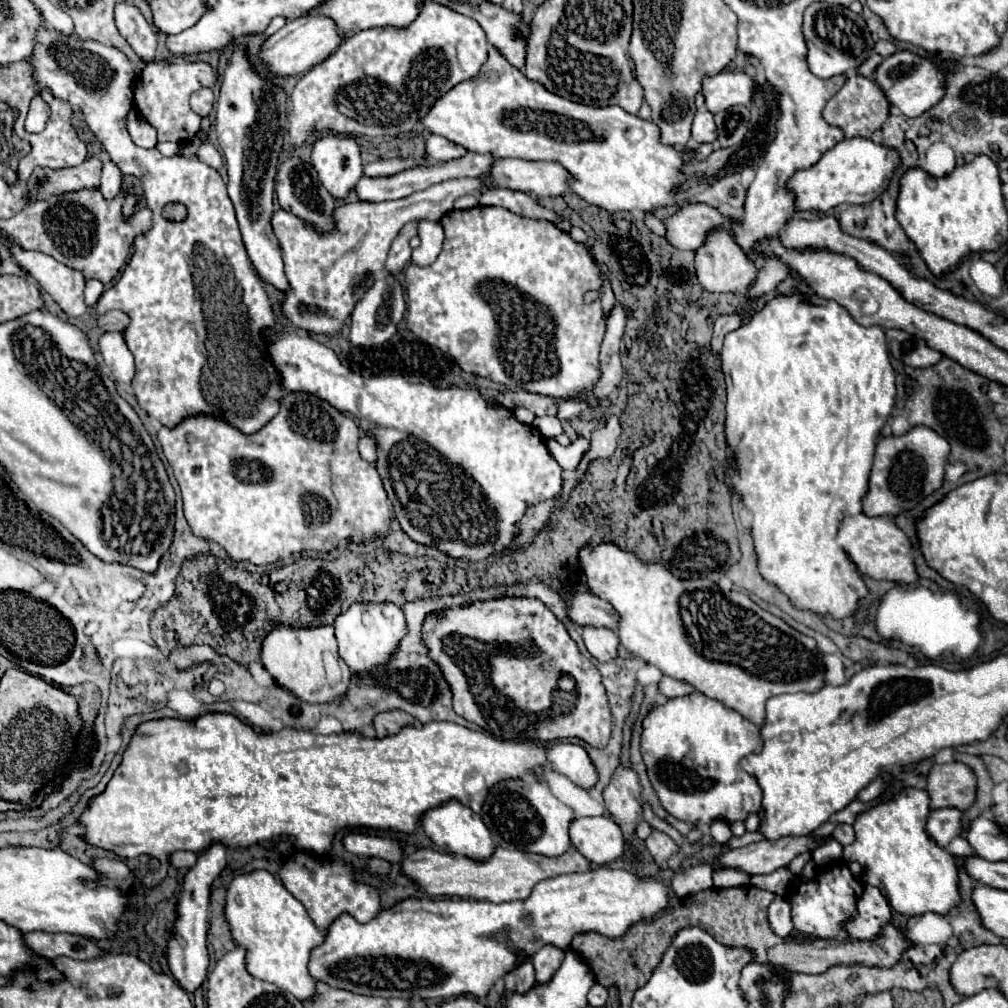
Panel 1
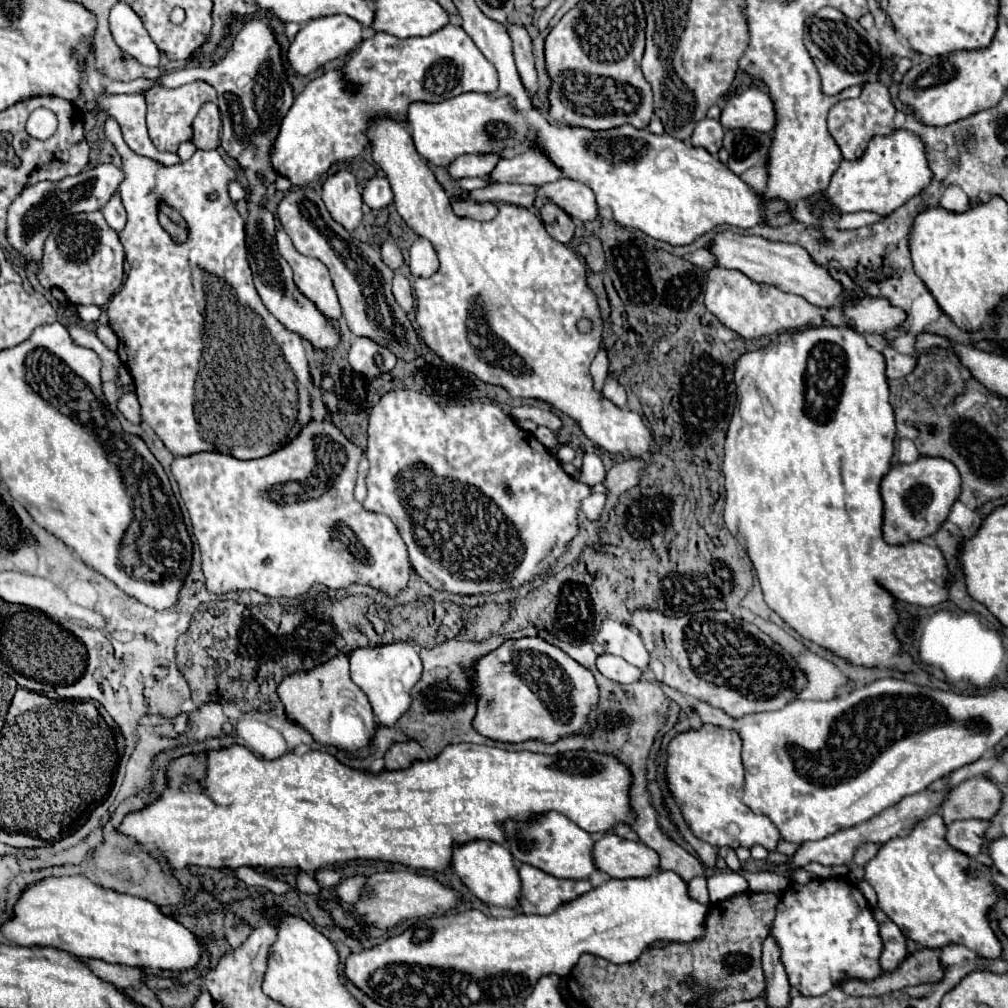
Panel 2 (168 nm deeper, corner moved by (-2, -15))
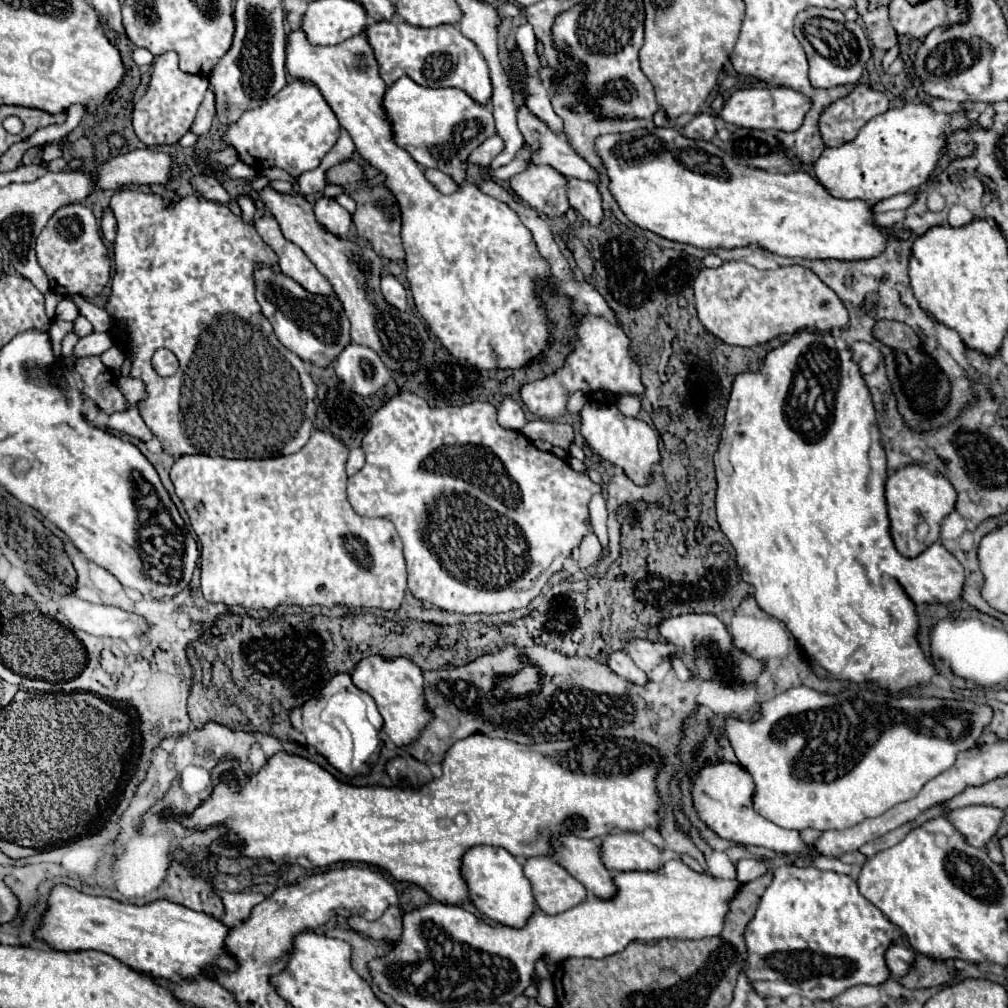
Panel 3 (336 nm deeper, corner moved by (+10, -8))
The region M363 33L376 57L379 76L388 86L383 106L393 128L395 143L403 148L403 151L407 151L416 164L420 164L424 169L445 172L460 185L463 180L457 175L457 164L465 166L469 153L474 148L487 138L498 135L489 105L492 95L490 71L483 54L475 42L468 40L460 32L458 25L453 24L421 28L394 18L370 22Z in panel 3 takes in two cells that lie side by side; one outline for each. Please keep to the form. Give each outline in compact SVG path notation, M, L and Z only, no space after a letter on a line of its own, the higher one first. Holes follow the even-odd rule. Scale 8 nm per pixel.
M394 18L370 22L363 33L376 57L379 76L386 86L391 87L402 76L408 76L413 82L427 88L459 88L477 103L490 103L492 84L488 64L475 42L468 40L458 25L421 28Z
M402 76L383 98L383 106L393 128L395 143L407 151L416 164L424 169L437 169L454 178L457 185L463 180L457 175L457 164L462 167L468 161L469 153L487 138L498 135L489 104L480 104L459 88L427 88Z

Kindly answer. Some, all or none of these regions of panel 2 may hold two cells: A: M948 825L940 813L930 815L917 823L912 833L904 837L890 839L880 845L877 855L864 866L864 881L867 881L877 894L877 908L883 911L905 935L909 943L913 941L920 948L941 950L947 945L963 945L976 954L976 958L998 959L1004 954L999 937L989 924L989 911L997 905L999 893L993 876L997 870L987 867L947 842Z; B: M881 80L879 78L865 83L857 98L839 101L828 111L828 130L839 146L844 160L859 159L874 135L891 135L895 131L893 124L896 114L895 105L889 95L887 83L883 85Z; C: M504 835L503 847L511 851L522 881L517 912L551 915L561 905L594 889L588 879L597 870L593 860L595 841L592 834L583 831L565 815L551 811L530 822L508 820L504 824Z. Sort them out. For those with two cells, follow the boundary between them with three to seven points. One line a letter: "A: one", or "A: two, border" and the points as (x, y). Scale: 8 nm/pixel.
A: one
B: one
C: two, border (518, 865), (520, 863), (528, 863), (555, 876), (571, 879), (585, 878), (587, 880)

